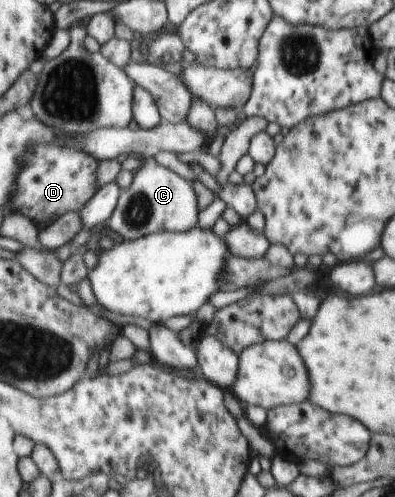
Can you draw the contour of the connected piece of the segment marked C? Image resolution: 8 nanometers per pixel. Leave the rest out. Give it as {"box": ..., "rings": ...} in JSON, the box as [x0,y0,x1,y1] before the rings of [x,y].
{"box":[99,157,196,240],"rings":[[[150,157],[141,160],[140,167],[133,171],[130,185],[120,190],[110,219],[99,226],[100,229],[118,233],[123,240],[136,240],[157,231],[188,233],[194,227],[196,227],[196,197],[192,187],[182,177],[158,165]]]}

